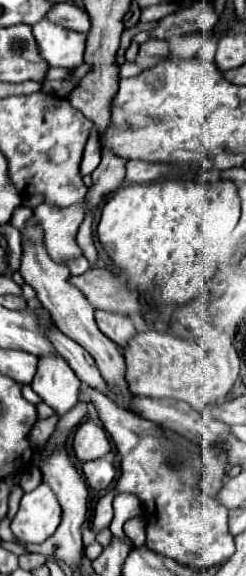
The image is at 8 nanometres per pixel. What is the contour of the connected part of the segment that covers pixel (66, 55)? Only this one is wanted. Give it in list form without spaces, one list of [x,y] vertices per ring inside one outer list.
[[[41,20],[33,26],[33,36],[49,66],[63,66],[73,70],[83,64],[85,34],[67,30],[51,20]]]

